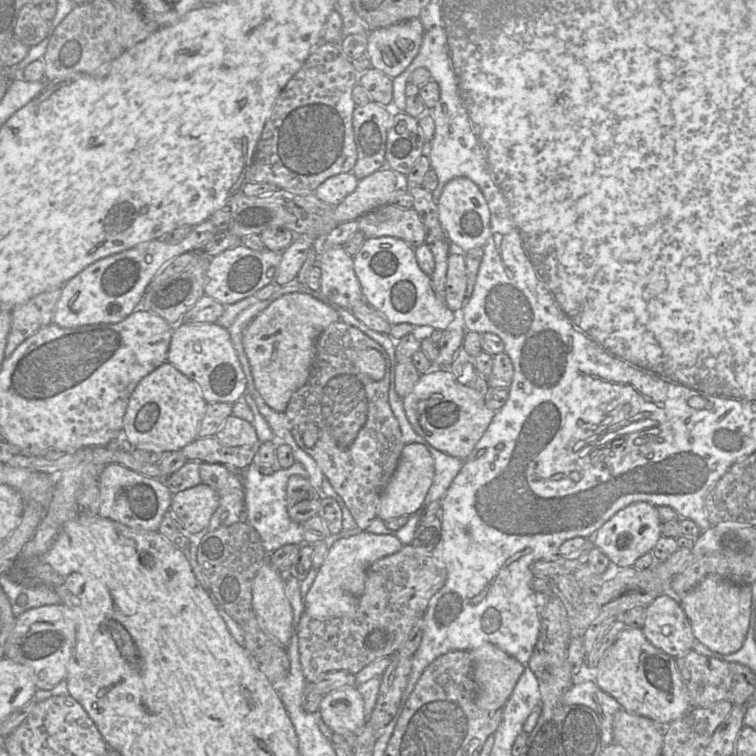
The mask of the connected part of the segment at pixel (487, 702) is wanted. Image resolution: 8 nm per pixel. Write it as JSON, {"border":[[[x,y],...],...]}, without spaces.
{"border":[[[484,644],[469,651],[469,653],[473,661],[476,705],[484,710],[503,709],[518,679],[523,673],[522,664],[493,644]]]}

